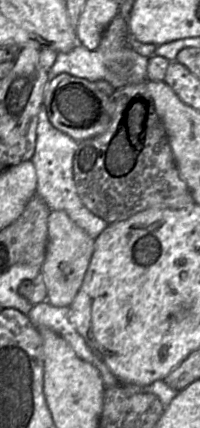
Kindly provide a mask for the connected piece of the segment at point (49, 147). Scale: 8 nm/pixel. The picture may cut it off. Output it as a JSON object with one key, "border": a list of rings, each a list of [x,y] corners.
{"border":[[[44,104],[38,113],[36,142],[31,162],[36,172],[36,195],[41,197],[51,211],[64,211],[69,218],[94,240],[108,227],[108,223],[95,216],[81,202],[74,182],[73,159],[78,143],[56,129],[49,121]]]}

